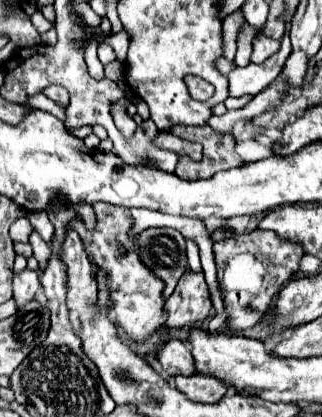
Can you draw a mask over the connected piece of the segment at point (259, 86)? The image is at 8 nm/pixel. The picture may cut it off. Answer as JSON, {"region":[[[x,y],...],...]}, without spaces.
{"region":[[[285,34],[281,40],[281,50],[275,56],[271,56],[263,64],[249,64],[245,68],[235,68],[233,72],[229,72],[229,96],[259,94],[279,76],[289,52],[291,52],[291,44],[289,44],[289,36]]]}

